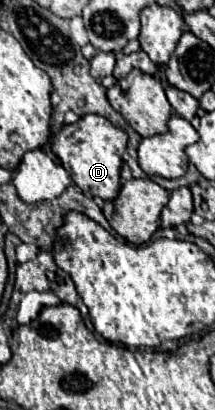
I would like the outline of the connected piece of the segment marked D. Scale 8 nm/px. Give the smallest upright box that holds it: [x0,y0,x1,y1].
[52,115,126,201]

